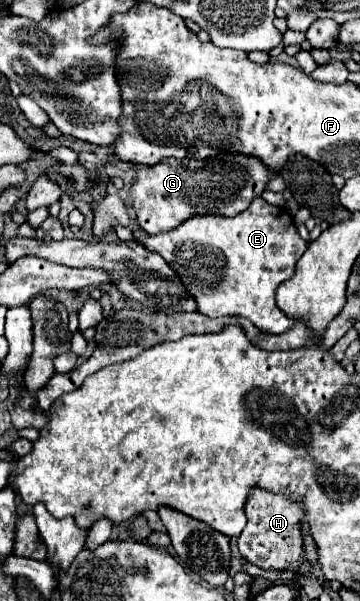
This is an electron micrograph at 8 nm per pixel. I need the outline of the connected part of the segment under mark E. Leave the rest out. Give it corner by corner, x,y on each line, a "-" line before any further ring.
105,193
91,203
91,209
93,237
97,241
109,231
115,231
117,225
131,229
143,247
159,253
177,271
187,291
195,297
199,313
207,317
239,315
267,333
283,333
295,325
275,305
275,289
284,281
283,272
294,272
301,253
307,249
307,241
299,237
293,217
283,207
269,205
261,197
255,197
239,217
193,215
175,227
175,231
163,231
159,235
147,235
137,227
129,209
115,193

